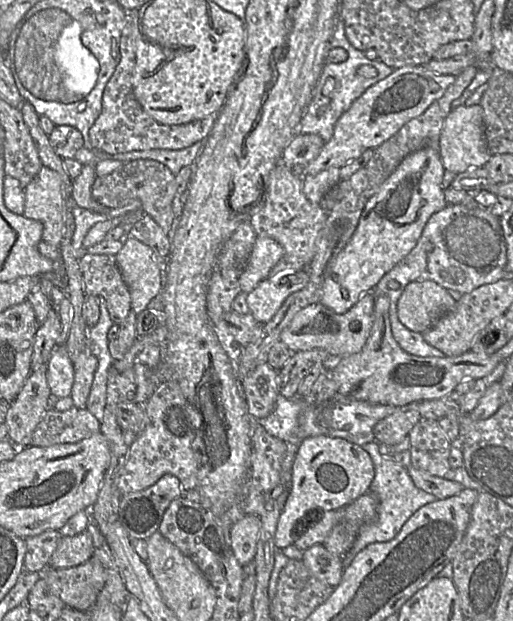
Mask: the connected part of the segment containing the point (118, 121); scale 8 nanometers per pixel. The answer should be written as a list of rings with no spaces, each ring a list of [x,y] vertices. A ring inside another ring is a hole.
[[[130,21],[123,29],[119,48],[120,61],[103,91],[101,113],[89,130],[91,148],[108,154],[115,154],[151,149],[178,150],[195,142],[204,141],[212,130],[216,115],[209,115],[185,124],[161,124],[147,114],[135,98],[132,77],[136,54],[134,27]]]

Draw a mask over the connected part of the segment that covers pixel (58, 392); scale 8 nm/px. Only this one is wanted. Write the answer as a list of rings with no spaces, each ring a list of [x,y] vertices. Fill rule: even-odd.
[[[55,346],[47,363],[47,381],[57,398],[71,396],[75,371],[65,346]]]

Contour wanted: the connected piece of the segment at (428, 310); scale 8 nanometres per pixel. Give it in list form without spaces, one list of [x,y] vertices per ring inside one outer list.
[[[413,281],[404,288],[397,302],[397,312],[406,328],[423,334],[455,305],[449,292],[436,282]]]

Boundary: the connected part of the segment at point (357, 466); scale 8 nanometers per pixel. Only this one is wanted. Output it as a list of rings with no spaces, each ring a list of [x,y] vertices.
[[[324,435],[307,437],[300,442],[298,450],[292,466],[291,488],[280,514],[276,534],[275,546],[281,549],[290,545],[302,537],[304,530],[303,521],[310,521],[319,514],[324,514],[324,511],[338,510],[355,499],[369,491],[370,485],[375,476],[375,468],[370,455],[363,449],[362,446],[351,443],[342,438],[328,437]]]

